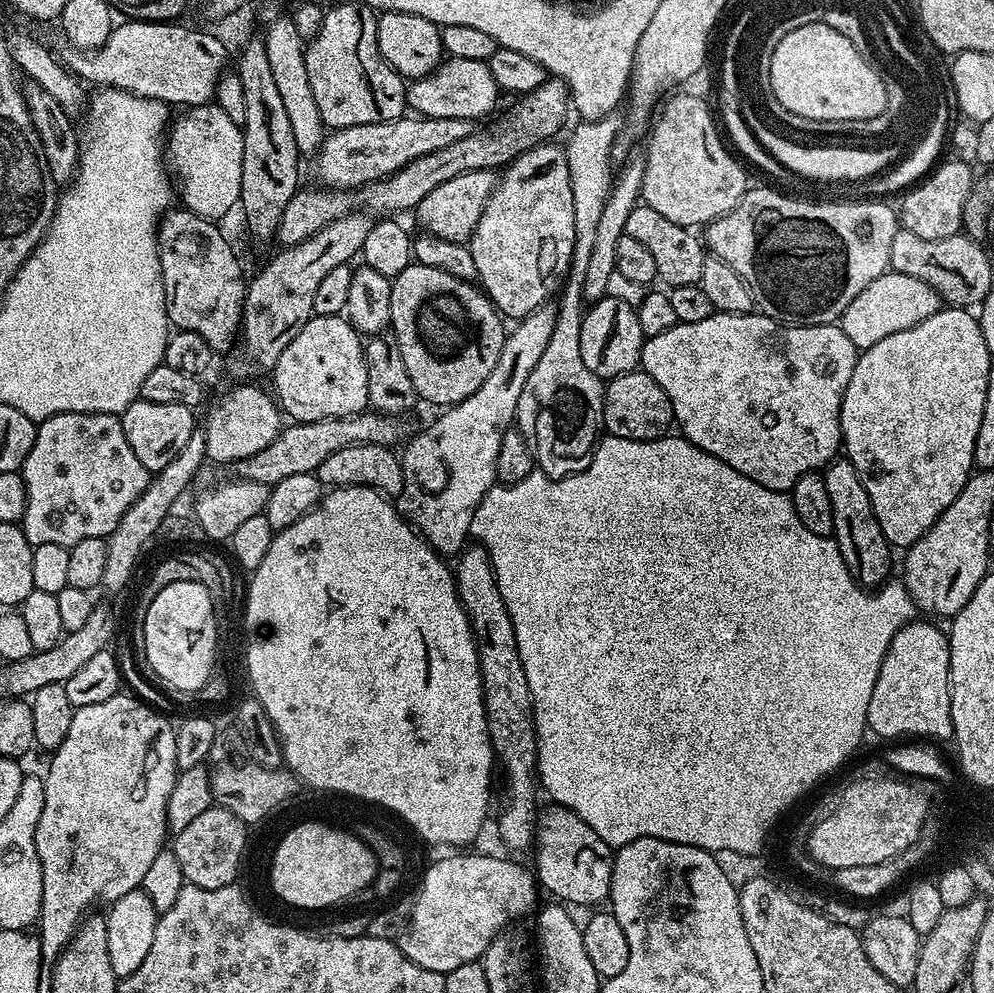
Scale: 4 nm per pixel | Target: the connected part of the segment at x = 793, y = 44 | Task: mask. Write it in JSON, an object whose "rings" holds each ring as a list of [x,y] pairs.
{"rings":[[[825,24],[799,26],[787,34],[774,50],[770,62],[769,85],[778,102],[782,102],[786,110],[794,110],[800,120],[866,120],[878,118],[886,110],[886,86],[878,68],[858,52],[850,38],[838,34],[838,30]]]}

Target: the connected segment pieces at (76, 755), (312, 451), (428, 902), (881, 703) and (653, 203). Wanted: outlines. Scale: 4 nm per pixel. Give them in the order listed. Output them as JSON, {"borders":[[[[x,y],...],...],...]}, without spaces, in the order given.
{"borders":[[[[118,694],[106,702],[94,702],[94,706],[82,706],[81,708],[75,709],[72,721],[70,722],[70,728],[66,731],[65,737],[62,738],[61,744],[51,753],[50,758],[52,758],[52,761],[48,764],[48,773],[43,773],[42,776],[44,789],[46,790],[46,802],[42,802],[42,818],[38,818],[38,830],[36,831],[38,862],[42,866],[42,910],[40,911],[40,918],[38,921],[38,935],[40,938],[40,959],[45,965],[51,966],[56,963],[56,959],[60,957],[60,953],[63,952],[64,947],[72,941],[72,936],[76,933],[80,921],[85,919],[85,917],[95,909],[92,908],[95,904],[110,906],[115,900],[122,898],[122,894],[130,894],[130,890],[141,887],[146,878],[146,870],[150,867],[151,863],[154,862],[154,858],[158,858],[158,854],[165,851],[166,844],[164,844],[164,836],[167,837],[169,835],[168,819],[166,818],[166,802],[170,798],[170,790],[174,790],[174,782],[178,775],[176,759],[174,758],[174,738],[176,737],[176,729],[173,721],[168,721],[162,713],[156,711],[160,710],[157,710],[151,704],[143,704],[141,700],[137,700],[136,697],[131,694]]],[[[371,410],[355,412],[352,416],[339,416],[338,418],[326,418],[318,422],[292,422],[281,427],[280,433],[266,446],[266,450],[258,450],[245,460],[239,460],[234,465],[235,475],[242,480],[262,482],[269,486],[282,482],[282,478],[290,478],[290,474],[306,474],[315,472],[330,454],[342,450],[346,446],[355,444],[387,444],[396,446],[400,439],[403,441],[404,428],[401,421],[394,416],[386,416]]],[[[452,855],[456,856],[444,856],[425,870],[424,881],[421,882],[420,889],[416,892],[416,901],[412,904],[412,913],[408,920],[406,916],[406,927],[398,940],[402,954],[406,954],[410,962],[431,972],[445,974],[450,970],[458,970],[458,966],[479,961],[499,932],[520,922],[523,916],[531,917],[537,907],[536,892],[538,893],[535,875],[512,860],[503,860],[500,856]]],[[[917,618],[902,626],[890,642],[882,670],[878,670],[878,682],[874,682],[874,694],[870,694],[868,728],[880,736],[951,741],[952,683],[948,634],[936,625],[939,623],[923,619]]],[[[676,96],[666,104],[659,109],[646,140],[648,156],[643,157],[644,177],[640,199],[650,206],[650,210],[658,210],[658,214],[663,214],[665,218],[670,218],[670,222],[680,224],[683,228],[695,229],[696,224],[707,226],[734,210],[748,191],[750,181],[744,173],[745,165],[726,147],[721,129],[715,119],[712,121],[712,112],[702,97]]]]}

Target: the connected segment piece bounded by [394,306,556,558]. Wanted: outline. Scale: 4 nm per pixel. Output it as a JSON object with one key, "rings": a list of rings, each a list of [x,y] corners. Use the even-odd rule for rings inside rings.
{"rings":[[[552,306],[536,308],[529,316],[515,321],[505,335],[502,354],[498,354],[498,362],[494,362],[486,382],[461,404],[445,407],[429,428],[407,441],[408,449],[402,452],[400,461],[404,485],[394,503],[400,515],[445,558],[464,551],[474,510],[497,483],[496,463],[502,434],[513,427],[522,386],[526,386],[530,370],[538,366],[538,358],[546,351],[555,321],[556,308]]]}

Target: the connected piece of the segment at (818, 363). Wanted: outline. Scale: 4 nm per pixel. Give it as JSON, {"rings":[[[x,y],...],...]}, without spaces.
{"rings":[[[713,311],[712,316],[710,318],[705,318],[702,322],[690,322],[689,324],[681,324],[677,322],[675,326],[670,330],[666,330],[662,334],[647,337],[644,341],[644,349],[640,351],[640,364],[642,365],[643,371],[648,372],[650,378],[654,378],[654,382],[658,382],[658,386],[662,386],[662,390],[666,390],[666,398],[670,398],[670,402],[672,403],[674,424],[678,429],[679,435],[683,436],[684,439],[689,440],[694,446],[706,450],[706,454],[714,454],[714,458],[718,458],[722,462],[734,466],[734,470],[738,470],[738,474],[746,474],[746,478],[750,478],[754,482],[766,486],[766,490],[778,490],[779,492],[791,493],[794,482],[798,482],[798,478],[802,478],[802,474],[806,474],[807,472],[820,472],[827,468],[833,460],[837,459],[837,457],[841,455],[842,437],[840,434],[840,411],[842,410],[842,398],[846,394],[846,386],[850,386],[850,374],[854,374],[857,355],[858,350],[854,346],[854,342],[850,342],[850,338],[846,338],[846,334],[842,329],[840,329],[839,323],[781,326],[777,321],[771,320],[770,317],[763,314],[745,314],[742,316],[735,316],[729,312]]]}

